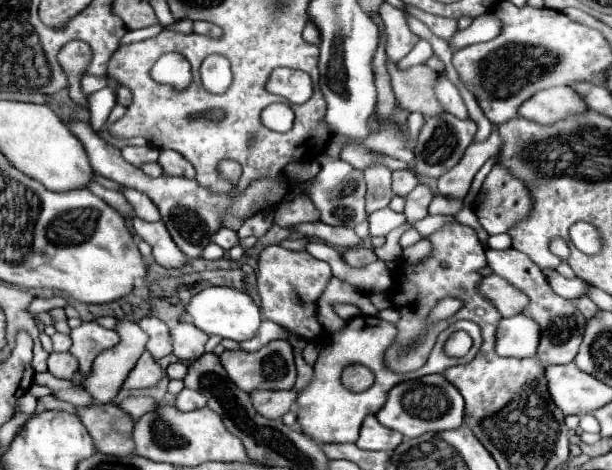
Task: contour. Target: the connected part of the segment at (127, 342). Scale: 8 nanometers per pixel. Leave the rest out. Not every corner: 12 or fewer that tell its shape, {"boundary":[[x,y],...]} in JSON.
{"boundary":[[121,321],[121,341],[99,353],[79,383],[111,403],[145,351],[147,335]]}

